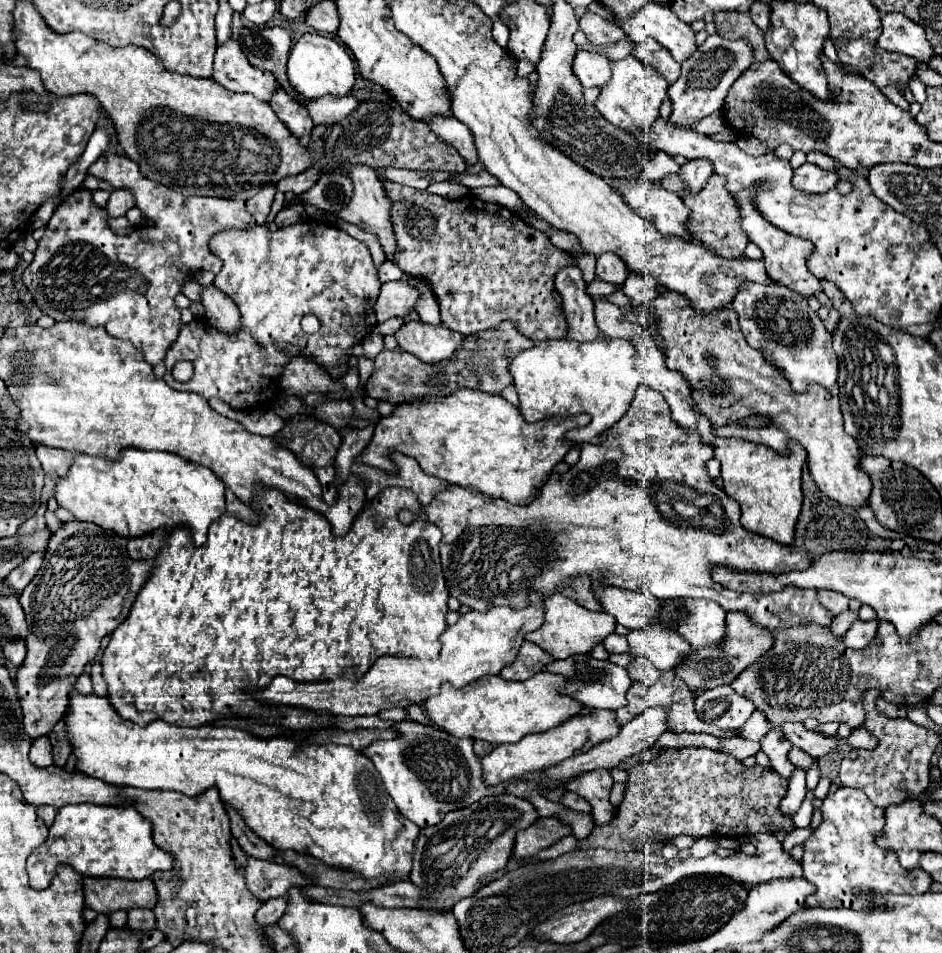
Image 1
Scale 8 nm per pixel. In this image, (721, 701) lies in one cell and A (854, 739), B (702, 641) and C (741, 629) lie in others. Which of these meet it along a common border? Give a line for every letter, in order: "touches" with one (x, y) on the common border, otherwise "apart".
A: apart
B: apart
C: touches (714, 687)

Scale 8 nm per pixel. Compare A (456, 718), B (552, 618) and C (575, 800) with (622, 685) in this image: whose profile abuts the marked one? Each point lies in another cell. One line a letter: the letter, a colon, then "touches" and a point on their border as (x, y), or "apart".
A: touches (565, 686)
B: touches (571, 655)
C: apart

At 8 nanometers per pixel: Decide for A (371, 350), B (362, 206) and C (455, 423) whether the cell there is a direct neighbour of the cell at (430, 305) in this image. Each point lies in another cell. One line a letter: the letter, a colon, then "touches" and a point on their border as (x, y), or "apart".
A: apart
B: apart
C: apart

